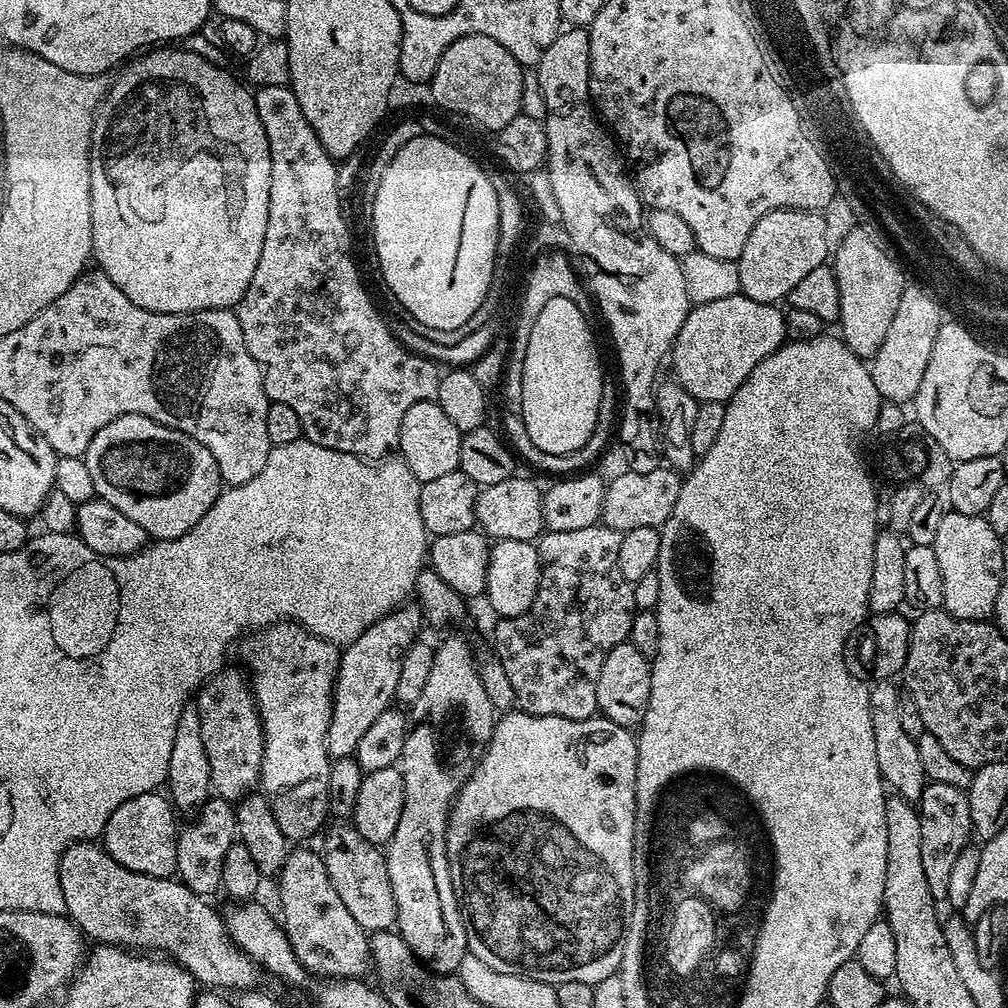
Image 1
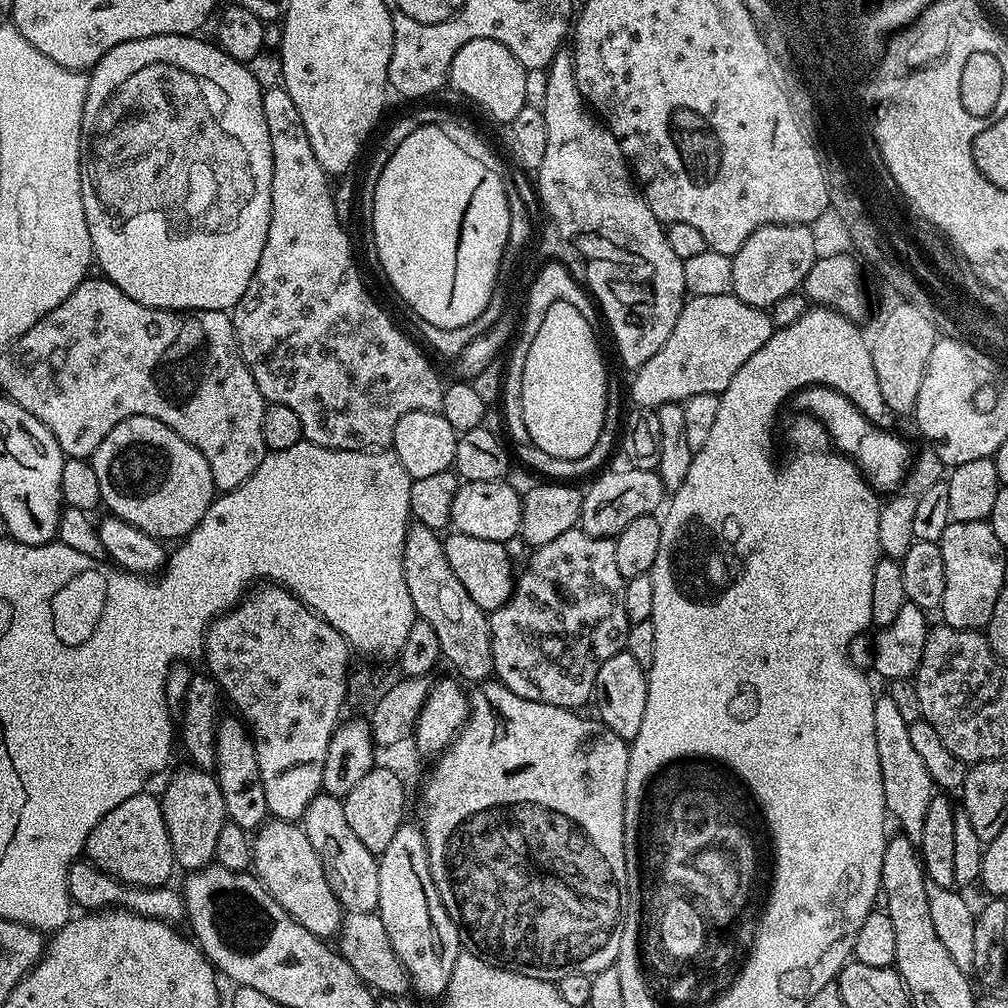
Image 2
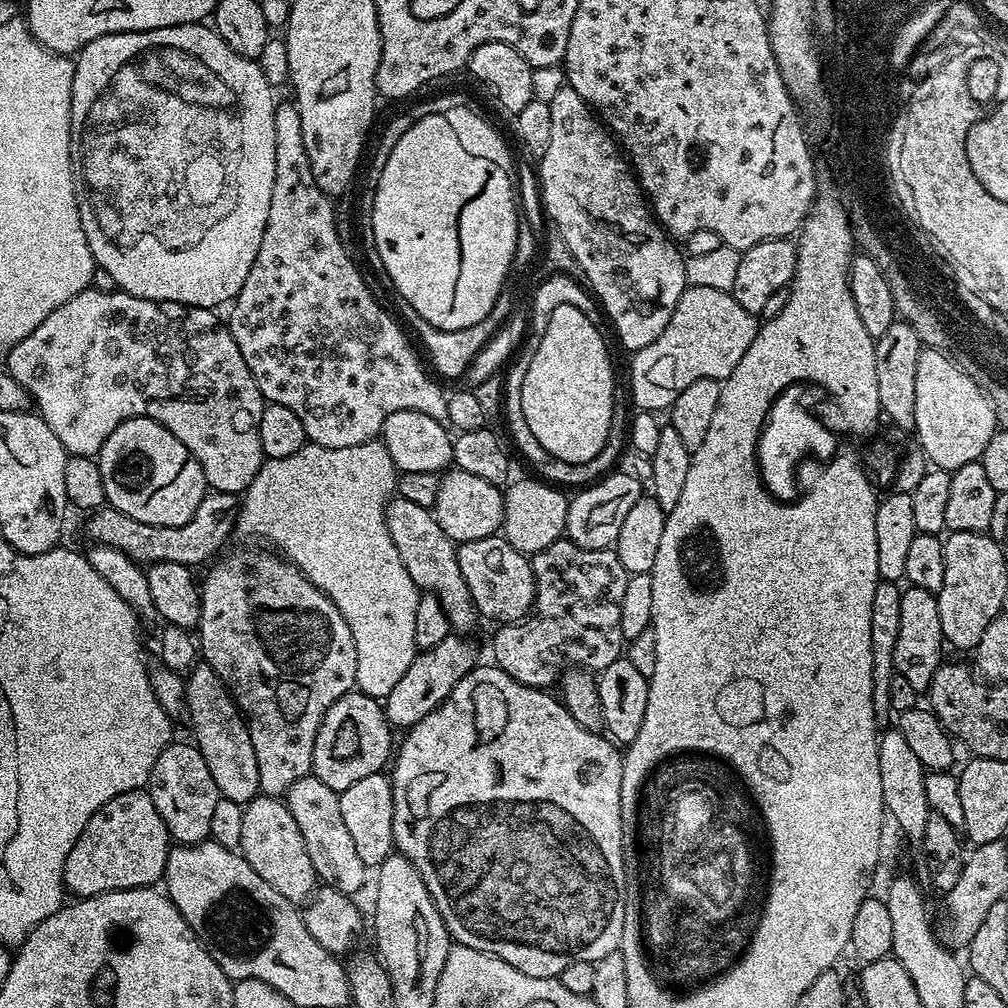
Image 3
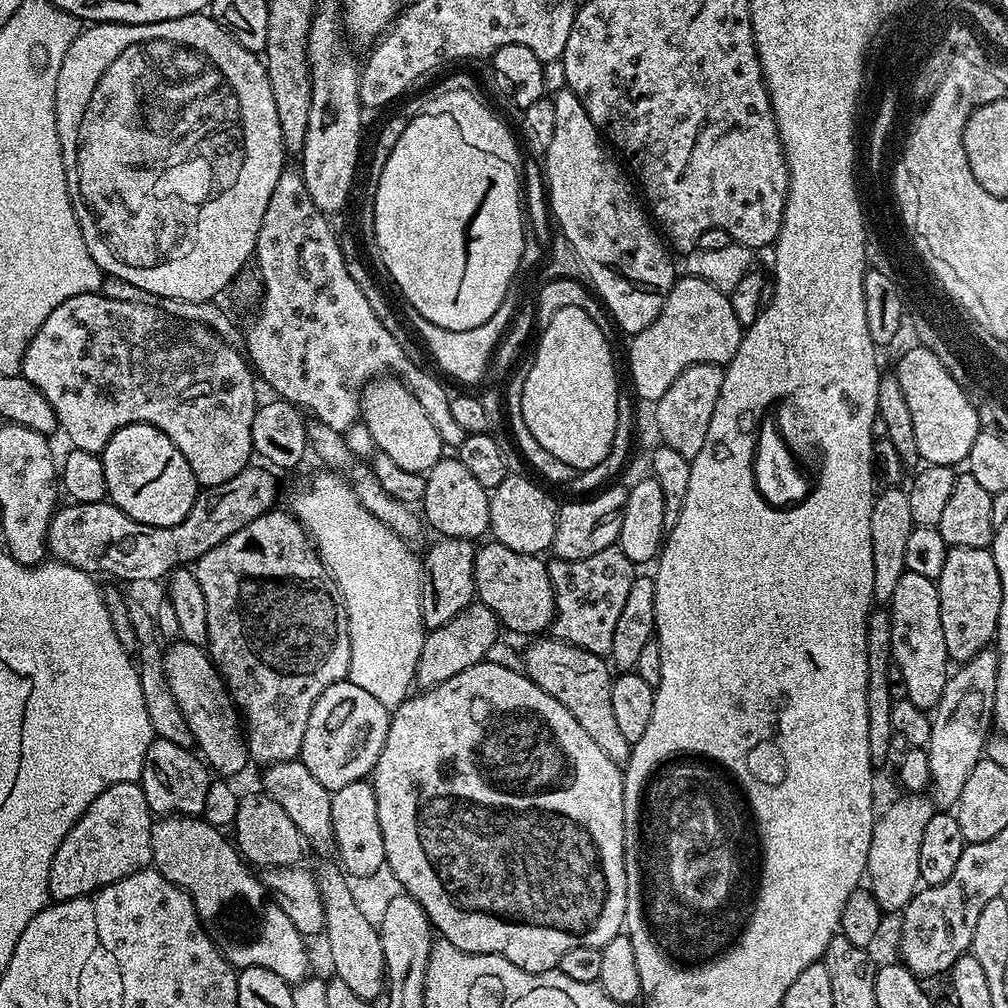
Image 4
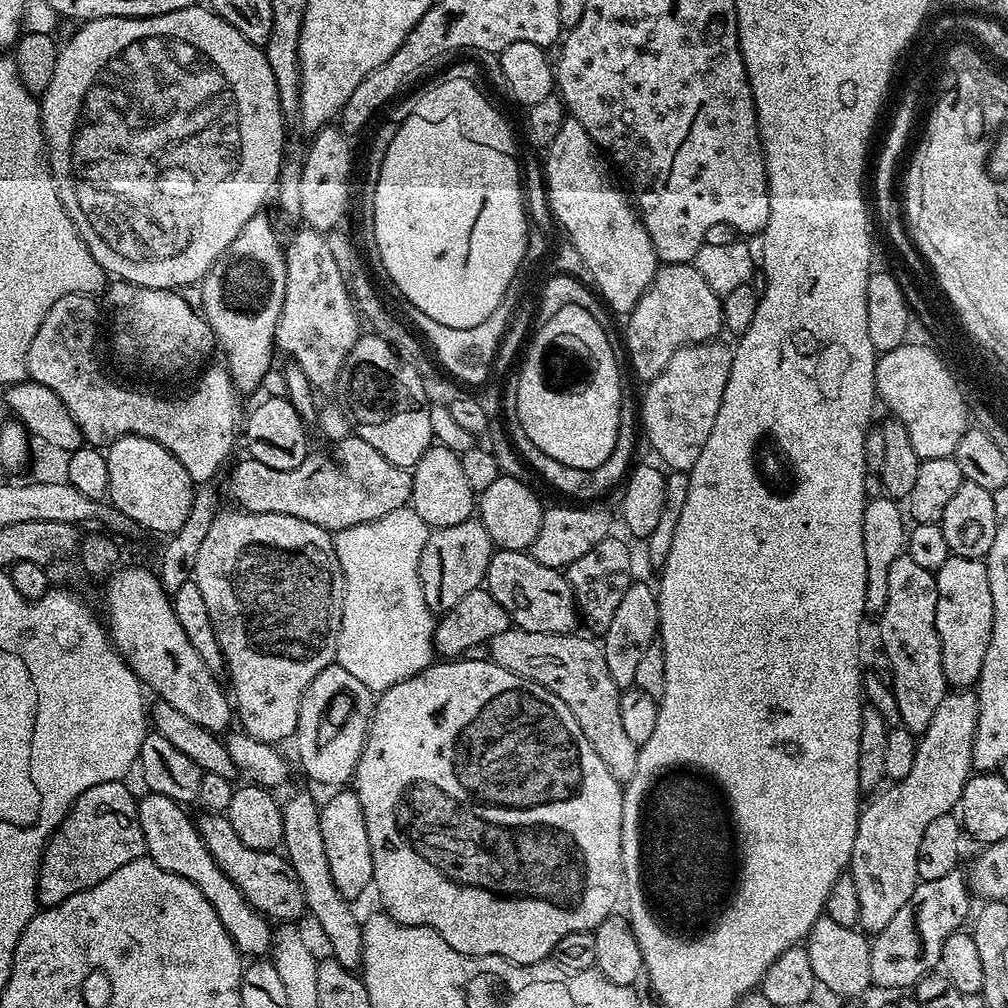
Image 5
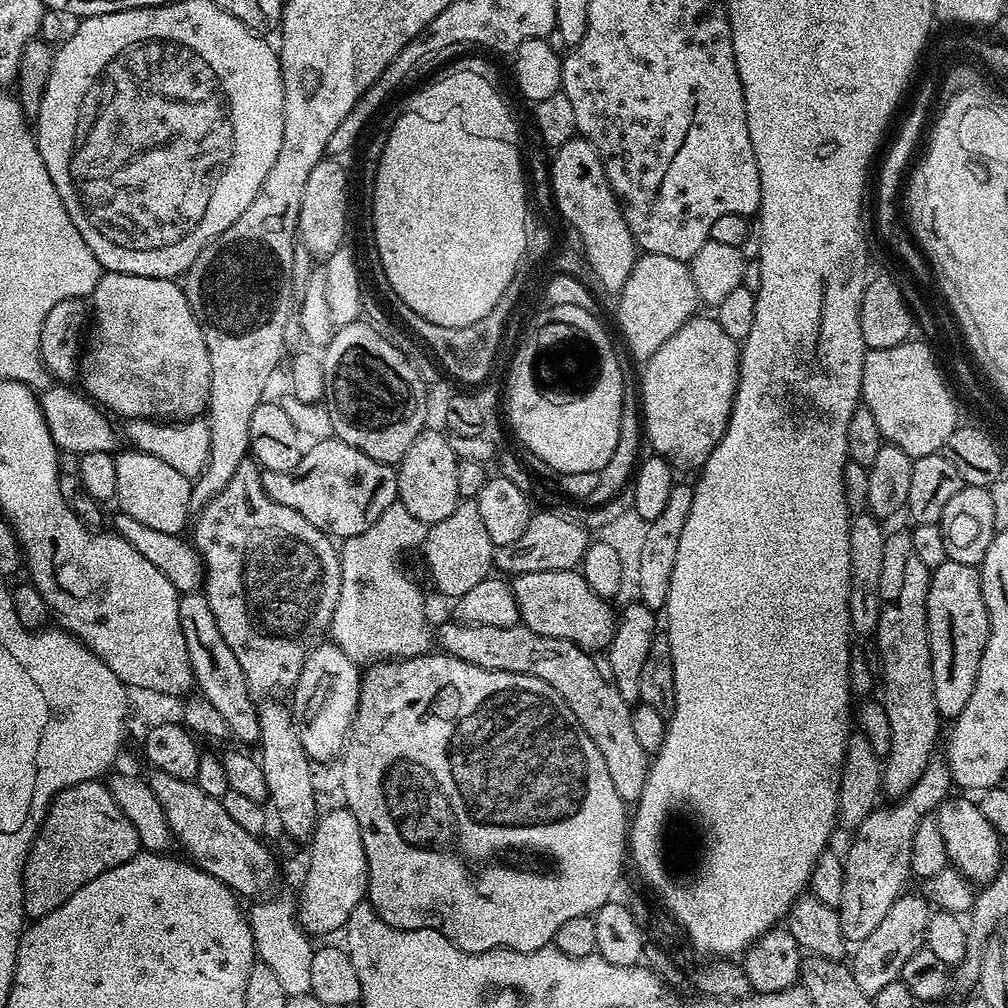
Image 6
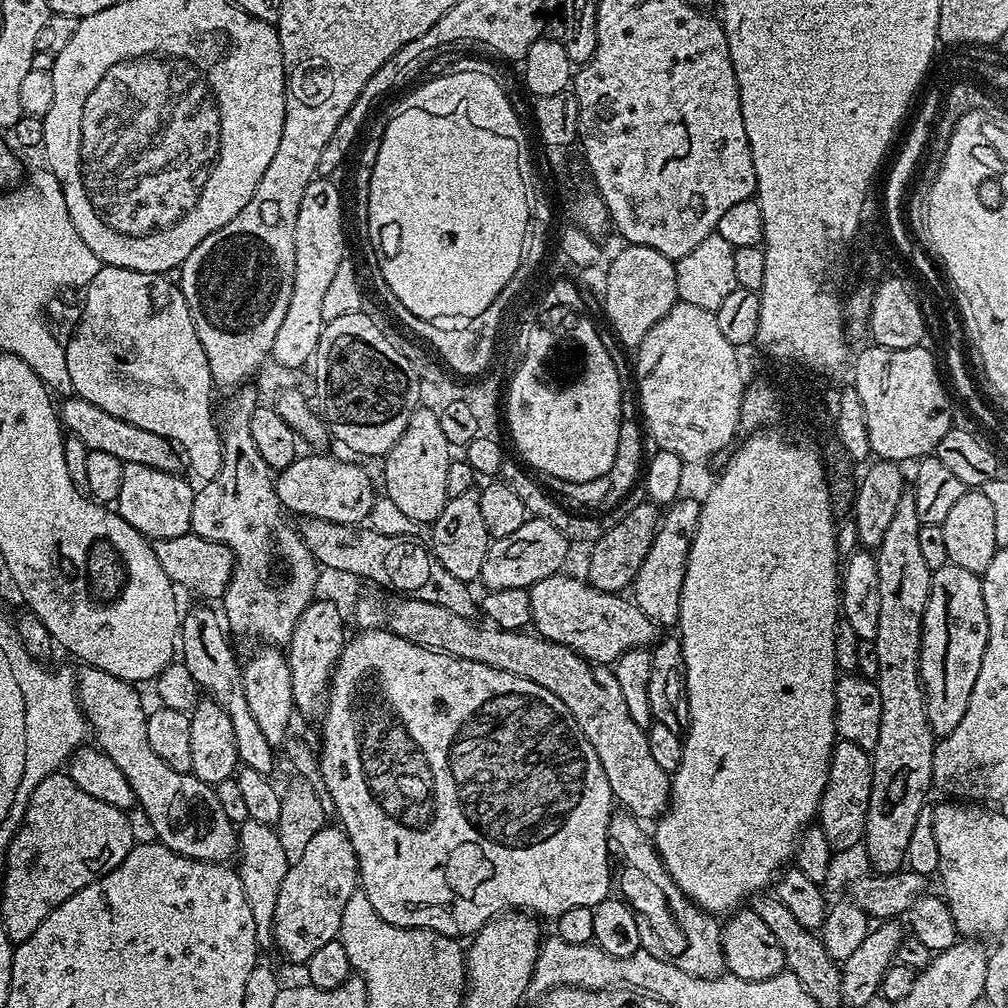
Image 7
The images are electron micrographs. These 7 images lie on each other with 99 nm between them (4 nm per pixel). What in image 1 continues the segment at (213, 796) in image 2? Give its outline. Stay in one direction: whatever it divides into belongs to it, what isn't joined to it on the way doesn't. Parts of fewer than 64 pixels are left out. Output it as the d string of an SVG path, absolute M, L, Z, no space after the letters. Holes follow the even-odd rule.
M209 798L189 820L192 821L179 829L176 838L176 870L179 879L191 892L212 898L222 888L222 862L226 859L226 850L238 840L236 809L227 800Z

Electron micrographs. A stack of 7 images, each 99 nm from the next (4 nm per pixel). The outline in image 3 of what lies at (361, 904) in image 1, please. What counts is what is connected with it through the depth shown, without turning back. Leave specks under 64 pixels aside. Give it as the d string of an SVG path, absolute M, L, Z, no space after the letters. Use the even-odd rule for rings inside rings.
M309 774L289 786L286 803L290 814L294 814L294 822L298 822L298 830L302 830L306 854L310 854L310 862L314 862L317 877L329 888L356 894L364 884L366 869L362 858L358 858L354 838L350 838L350 833L346 831L346 822L342 822L340 793L330 790L326 782Z

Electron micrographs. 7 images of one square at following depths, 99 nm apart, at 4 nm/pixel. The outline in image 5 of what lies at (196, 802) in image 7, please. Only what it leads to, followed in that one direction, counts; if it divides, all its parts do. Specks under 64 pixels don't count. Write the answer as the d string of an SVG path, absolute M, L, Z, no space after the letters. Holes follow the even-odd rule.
M210 812L201 817L196 820L196 828L200 831L202 842L206 842L206 848L210 850L214 862L218 862L226 878L230 878L230 882L234 882L234 886L242 890L252 907L272 922L299 921L306 912L303 888L287 856L276 850L250 850L250 846L246 846L242 838L234 834L234 826L230 826L227 815Z

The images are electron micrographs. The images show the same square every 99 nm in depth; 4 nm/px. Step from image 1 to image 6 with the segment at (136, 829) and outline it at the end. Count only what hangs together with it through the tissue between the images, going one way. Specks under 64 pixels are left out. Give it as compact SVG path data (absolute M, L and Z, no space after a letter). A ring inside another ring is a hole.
M87 780L62 790L52 800L48 817L28 849L24 863L25 917L29 921L41 920L50 910L58 910L74 890L82 890L86 882L134 858L139 851L138 830L114 802L107 783Z

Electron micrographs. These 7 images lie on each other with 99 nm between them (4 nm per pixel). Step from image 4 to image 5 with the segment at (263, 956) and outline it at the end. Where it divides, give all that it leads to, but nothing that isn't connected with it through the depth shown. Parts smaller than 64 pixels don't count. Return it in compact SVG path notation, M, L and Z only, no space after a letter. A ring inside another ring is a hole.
M148 792L144 797L141 795L136 809L144 835L147 859L162 866L162 870L170 870L170 874L178 874L194 882L194 886L198 886L198 890L206 894L206 902L214 906L218 918L222 918L222 926L226 926L237 950L248 958L263 957L272 946L273 925L252 907L242 890L238 890L238 886L234 886L234 882L226 878L218 862L214 862L210 850L206 848L206 842L202 842L200 831L196 828L196 820L188 817L184 813L187 811L176 801L157 792Z

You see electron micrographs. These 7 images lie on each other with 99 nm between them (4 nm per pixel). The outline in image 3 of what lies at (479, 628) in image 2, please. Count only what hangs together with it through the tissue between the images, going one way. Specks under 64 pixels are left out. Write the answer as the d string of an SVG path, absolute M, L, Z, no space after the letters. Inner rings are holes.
M398 494L388 501L384 520L387 522L387 530L390 531L394 548L398 550L398 556L411 580L421 591L439 598L455 633L468 634L468 631L475 626L476 620L479 621L480 616L473 606L466 580L458 570L457 547L438 526L433 511L415 505L410 499L402 498Z

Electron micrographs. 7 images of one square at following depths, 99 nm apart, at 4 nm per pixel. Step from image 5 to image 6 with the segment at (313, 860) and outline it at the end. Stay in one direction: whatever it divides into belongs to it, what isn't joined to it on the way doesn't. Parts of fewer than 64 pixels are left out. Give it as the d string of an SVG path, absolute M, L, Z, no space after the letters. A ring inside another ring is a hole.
M268 698L259 705L260 738L258 741L258 761L266 777L269 803L278 816L285 832L296 840L307 841L316 827L316 792L310 774L311 761L302 750L302 738L298 738L292 721L292 710L287 703L276 698Z

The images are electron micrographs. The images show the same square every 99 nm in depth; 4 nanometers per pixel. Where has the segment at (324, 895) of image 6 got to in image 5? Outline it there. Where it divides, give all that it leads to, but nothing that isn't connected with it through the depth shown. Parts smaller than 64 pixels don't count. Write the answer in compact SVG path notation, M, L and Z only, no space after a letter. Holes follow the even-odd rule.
M336 790L320 808L322 839L326 859L333 875L334 886L345 898L360 896L364 887L372 884L372 855L370 834L366 834L366 818L362 814L362 802L354 790Z

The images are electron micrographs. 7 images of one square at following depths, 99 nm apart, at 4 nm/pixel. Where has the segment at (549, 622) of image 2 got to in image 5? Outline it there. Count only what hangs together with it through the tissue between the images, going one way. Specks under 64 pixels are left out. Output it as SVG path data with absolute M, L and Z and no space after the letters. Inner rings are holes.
M609 534L590 554L582 554L578 562L569 564L566 575L572 593L576 599L578 616L596 631L602 634L614 619L615 612L618 611L618 602L622 602L622 594L634 583L632 576L632 552L616 537L616 534Z

